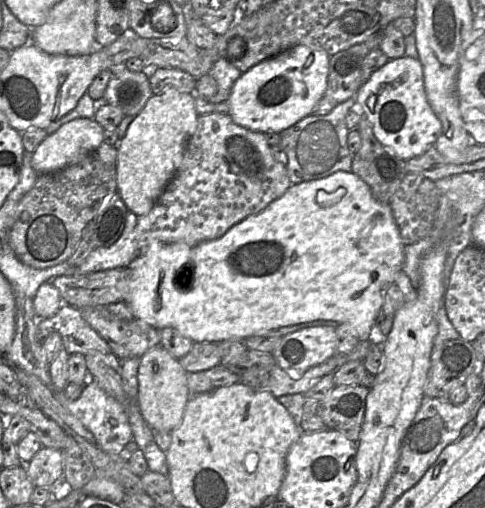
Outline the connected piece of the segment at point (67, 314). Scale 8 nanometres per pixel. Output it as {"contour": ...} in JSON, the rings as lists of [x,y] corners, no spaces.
{"contour":[[[62,304],[53,316],[40,320],[37,328],[38,339],[41,340],[52,332],[59,333],[63,349],[69,355],[112,352],[108,343],[83,318],[80,310],[68,304]]]}

